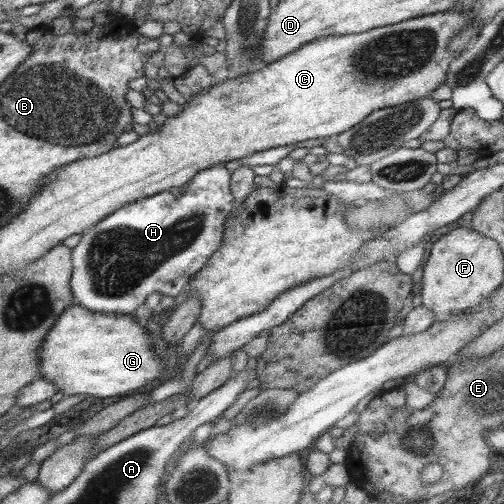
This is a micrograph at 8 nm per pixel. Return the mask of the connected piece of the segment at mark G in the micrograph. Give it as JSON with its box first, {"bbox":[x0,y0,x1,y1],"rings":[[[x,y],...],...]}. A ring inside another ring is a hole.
{"bbox":[34,304,163,398],"rings":[[[71,304],[59,316],[57,320],[50,326],[50,329],[46,332],[47,336],[43,338],[43,344],[41,344],[41,350],[39,350],[39,364],[38,374],[35,375],[34,380],[39,377],[45,379],[47,382],[55,385],[56,392],[61,392],[64,396],[79,395],[79,396],[95,396],[95,398],[109,398],[109,396],[127,395],[144,390],[144,388],[153,386],[153,379],[157,378],[163,371],[163,364],[154,354],[153,346],[151,345],[151,338],[144,327],[137,324],[137,321],[133,319],[131,314],[111,314],[110,312],[91,312],[86,308],[80,307],[77,304]]]}

